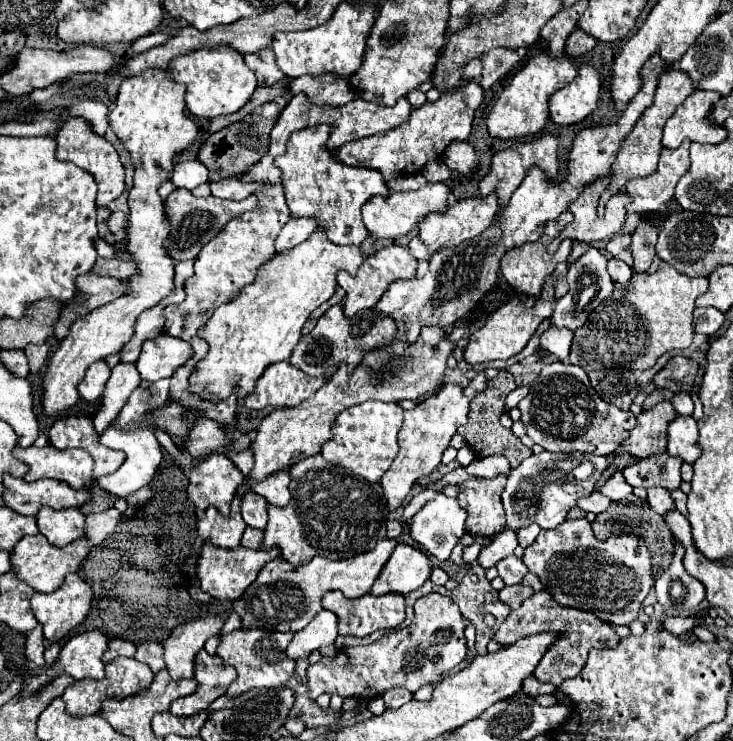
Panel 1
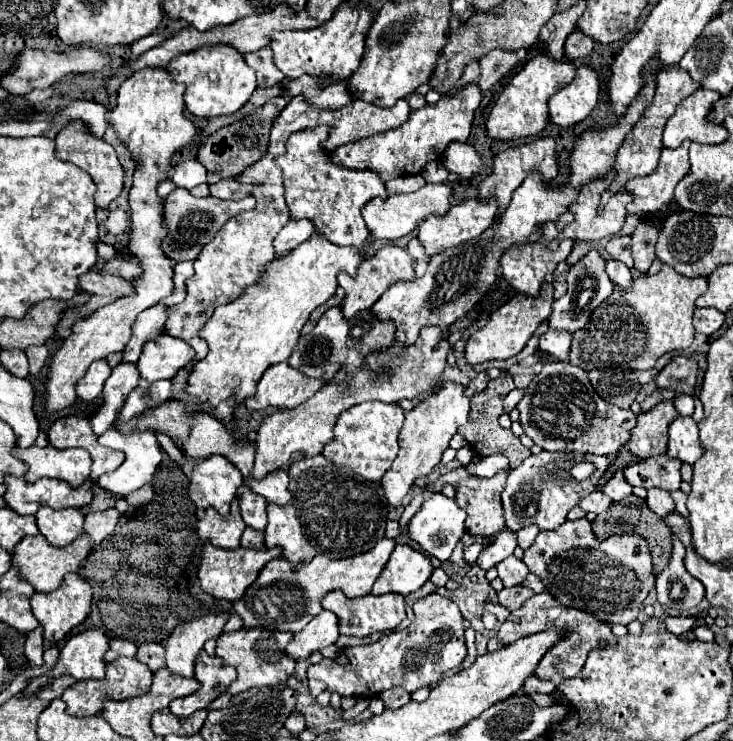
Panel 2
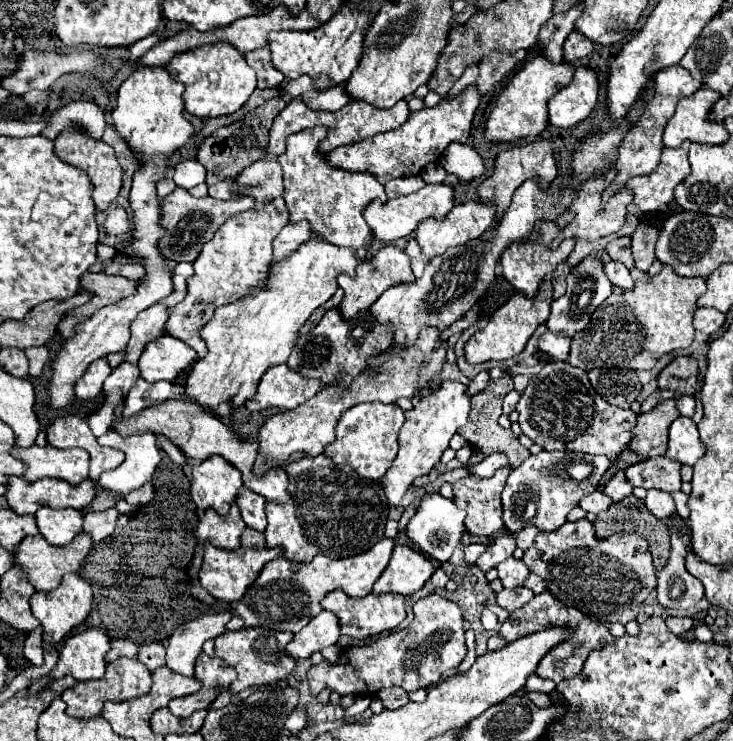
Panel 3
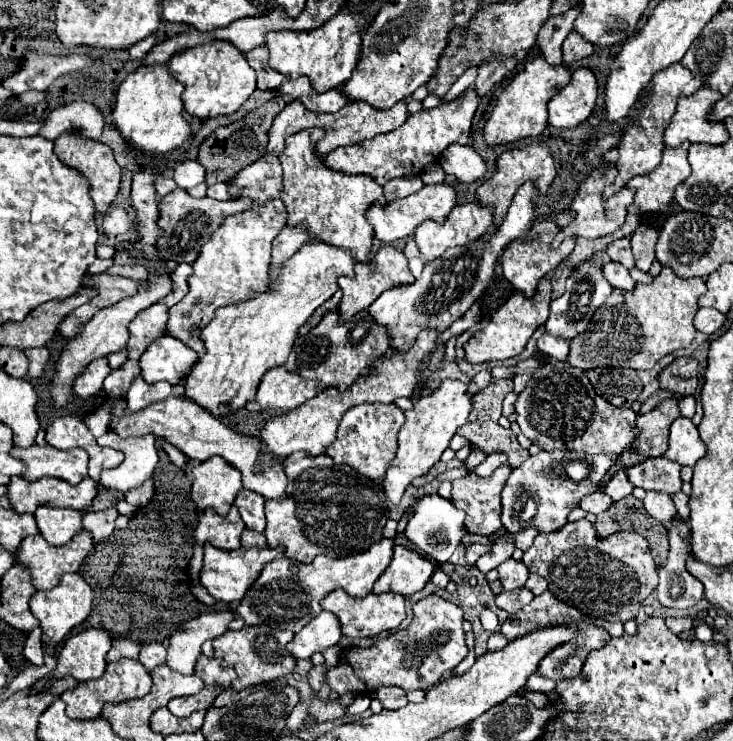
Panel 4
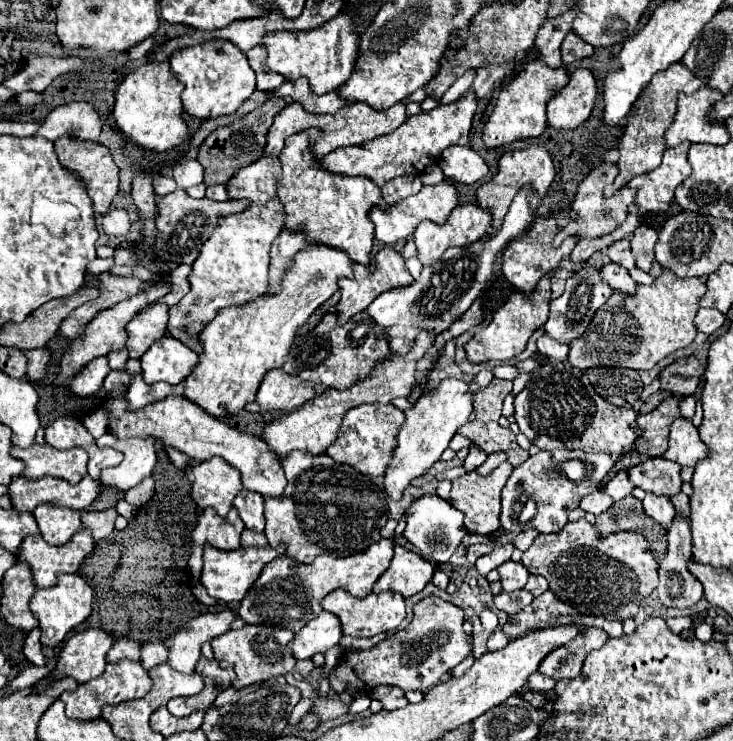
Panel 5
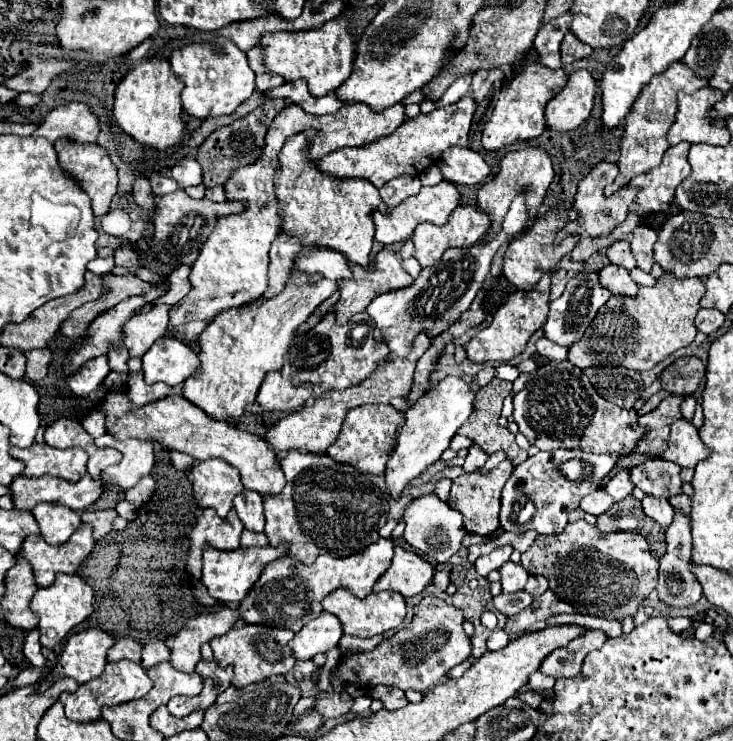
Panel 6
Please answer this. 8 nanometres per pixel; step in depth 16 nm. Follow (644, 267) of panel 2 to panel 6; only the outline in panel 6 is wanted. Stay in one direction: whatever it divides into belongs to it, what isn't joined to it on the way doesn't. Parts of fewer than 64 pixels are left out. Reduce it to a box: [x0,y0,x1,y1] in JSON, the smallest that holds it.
[632,226,658,272]

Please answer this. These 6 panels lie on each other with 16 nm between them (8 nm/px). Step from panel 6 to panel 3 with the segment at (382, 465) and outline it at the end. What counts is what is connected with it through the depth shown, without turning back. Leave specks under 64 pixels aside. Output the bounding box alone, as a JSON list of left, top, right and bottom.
[324,402,404,480]

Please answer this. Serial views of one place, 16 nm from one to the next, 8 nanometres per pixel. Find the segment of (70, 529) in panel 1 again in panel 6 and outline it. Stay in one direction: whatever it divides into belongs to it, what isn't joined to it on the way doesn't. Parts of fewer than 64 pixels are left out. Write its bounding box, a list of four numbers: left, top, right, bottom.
[32,504,82,546]

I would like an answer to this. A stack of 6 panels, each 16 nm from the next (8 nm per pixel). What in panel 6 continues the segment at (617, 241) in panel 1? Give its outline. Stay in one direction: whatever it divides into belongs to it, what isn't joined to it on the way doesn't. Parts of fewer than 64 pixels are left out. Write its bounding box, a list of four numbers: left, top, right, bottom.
[608,240,636,270]

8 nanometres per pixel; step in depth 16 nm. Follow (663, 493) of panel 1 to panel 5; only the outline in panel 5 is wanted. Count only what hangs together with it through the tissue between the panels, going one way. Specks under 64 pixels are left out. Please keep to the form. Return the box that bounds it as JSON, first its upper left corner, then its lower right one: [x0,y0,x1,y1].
[642,492,676,528]

